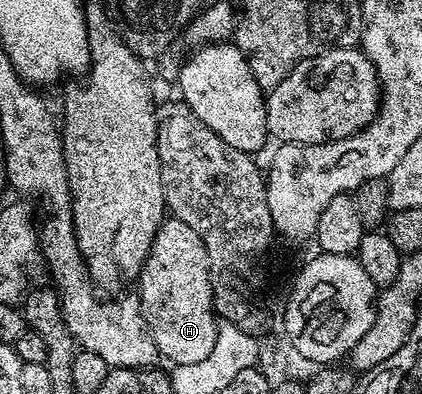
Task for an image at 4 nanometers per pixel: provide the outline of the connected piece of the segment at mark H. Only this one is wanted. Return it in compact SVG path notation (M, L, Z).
M167 215L159 224L143 270L137 278L137 296L143 306L143 318L153 335L160 358L172 366L201 363L217 343L219 321L211 290L211 262L207 259L205 243L193 227L181 219Z

